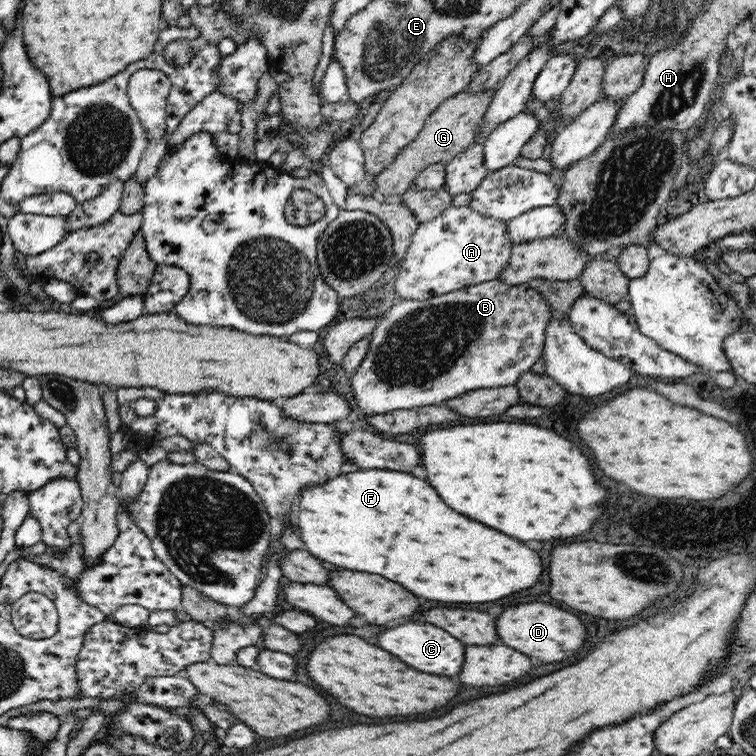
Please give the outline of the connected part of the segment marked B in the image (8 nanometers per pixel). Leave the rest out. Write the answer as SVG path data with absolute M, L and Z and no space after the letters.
M500 279L470 285L469 287L464 287L463 289L449 292L442 296L429 298L428 300L401 300L399 303L392 305L378 320L373 330L372 339L369 341L368 352L366 352L362 364L359 364L356 372L348 375L354 401L362 413L370 416L393 412L393 410L400 408L412 409L426 405L440 405L444 400L450 400L450 398L454 398L458 394L464 394L464 392L470 392L470 390L498 388L514 384L514 382L517 382L518 376L530 371L542 356L546 324L548 324L548 318L550 318L550 309L548 309L548 303L546 302L547 300L536 290L529 287L528 283L520 286L510 286L502 283Z

